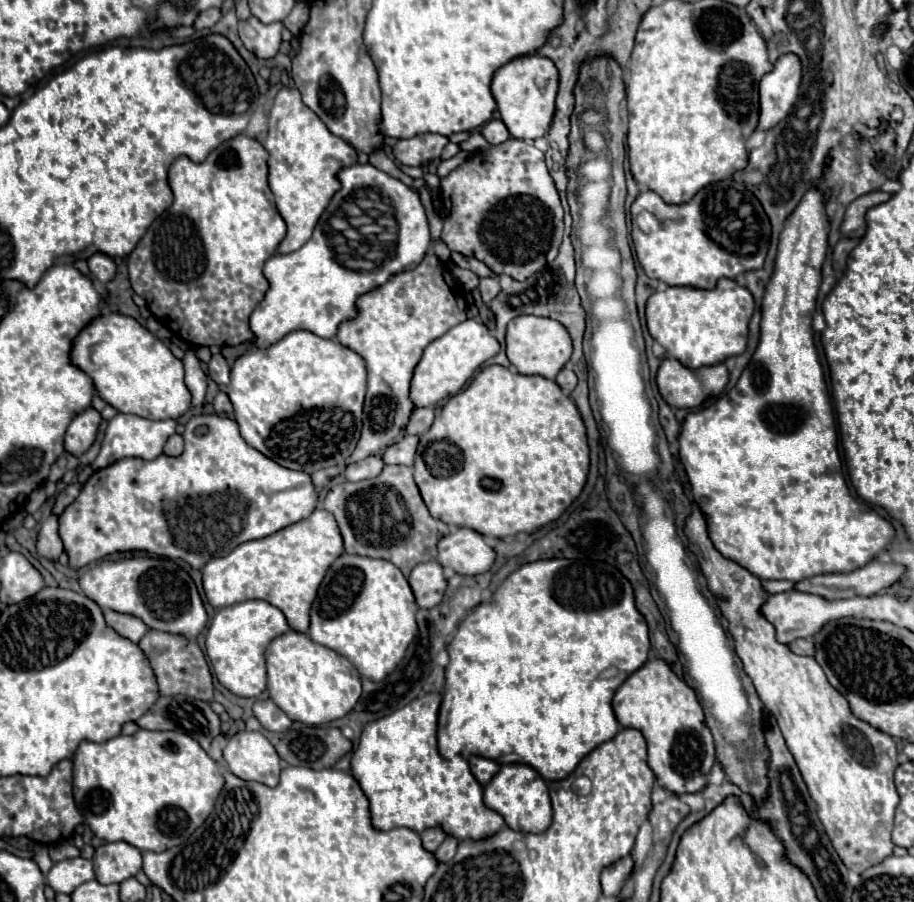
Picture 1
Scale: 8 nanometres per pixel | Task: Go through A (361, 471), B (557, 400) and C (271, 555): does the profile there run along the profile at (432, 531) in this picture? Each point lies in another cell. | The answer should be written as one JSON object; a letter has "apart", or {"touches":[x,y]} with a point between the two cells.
{"A":{"touches":[367,478]},"B":{"touches":[425,502]},"C":{"touches":[337,525]}}

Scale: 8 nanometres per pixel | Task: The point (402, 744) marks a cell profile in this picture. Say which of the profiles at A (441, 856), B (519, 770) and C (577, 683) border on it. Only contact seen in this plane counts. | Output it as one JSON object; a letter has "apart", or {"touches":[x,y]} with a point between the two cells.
{"A":{"touches":[453,837]},"B":{"touches":[491,809]},"C":{"touches":[436,734]}}

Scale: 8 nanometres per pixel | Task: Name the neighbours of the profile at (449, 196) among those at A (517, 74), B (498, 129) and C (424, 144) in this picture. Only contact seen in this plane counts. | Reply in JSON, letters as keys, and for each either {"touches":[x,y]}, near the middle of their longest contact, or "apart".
{"A":{"touches":[519,138]},"B":{"touches":[502,142]},"C":"apart"}

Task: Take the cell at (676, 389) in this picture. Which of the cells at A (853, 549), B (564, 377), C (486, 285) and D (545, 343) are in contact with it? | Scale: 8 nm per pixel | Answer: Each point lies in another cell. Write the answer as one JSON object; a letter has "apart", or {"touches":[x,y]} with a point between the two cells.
{"A":{"touches":[700,407]},"B":"apart","C":"apart","D":"apart"}

